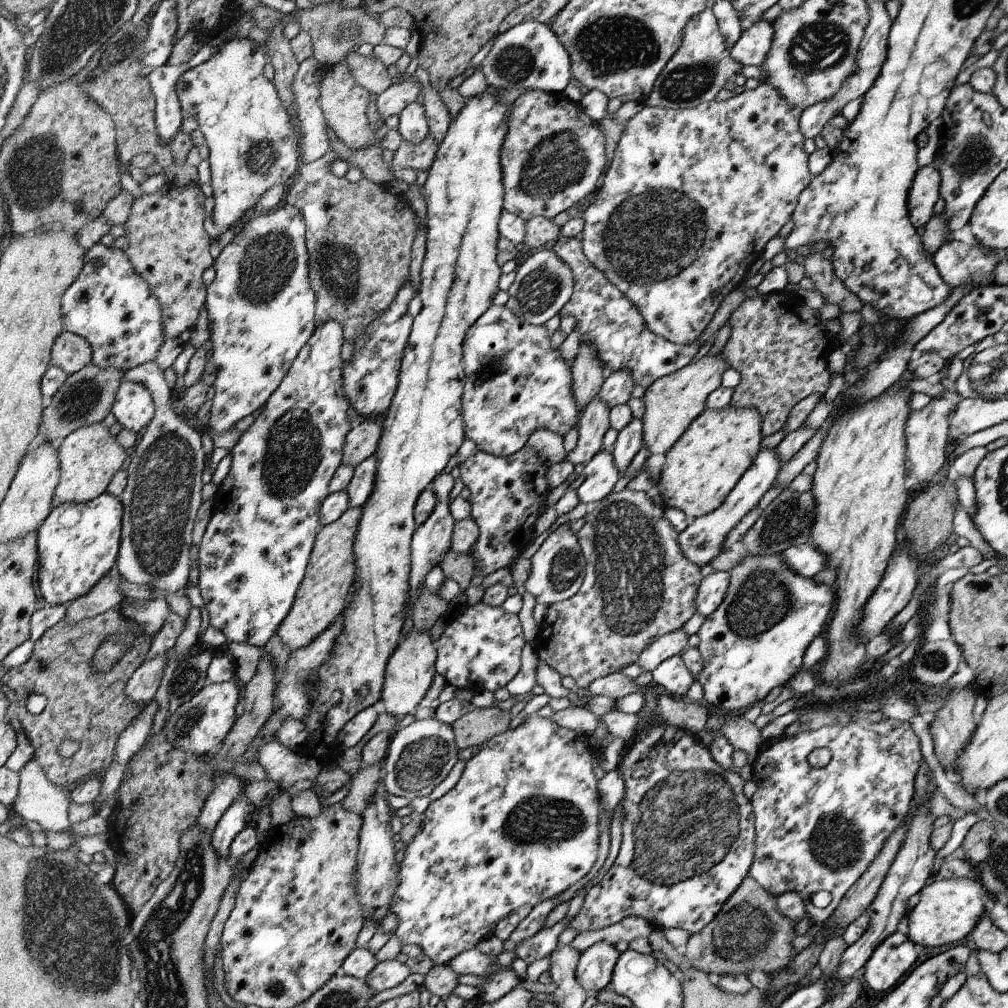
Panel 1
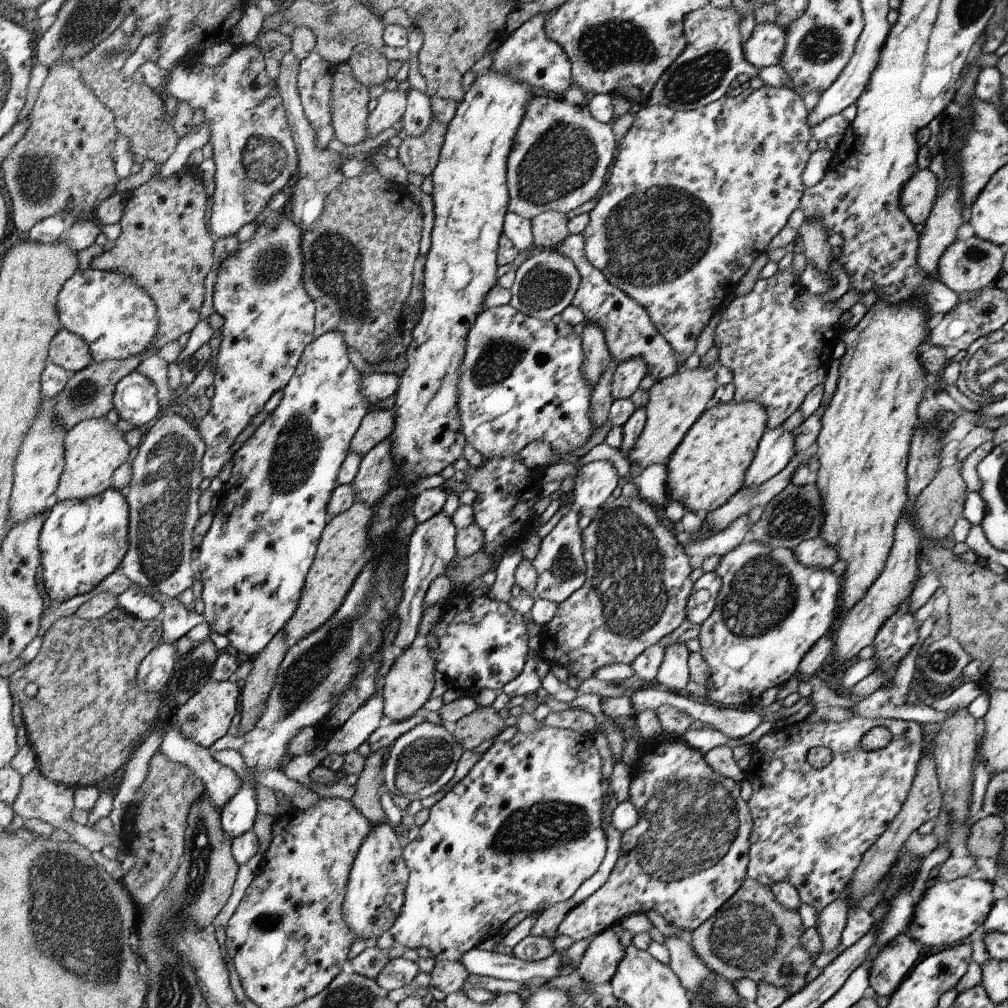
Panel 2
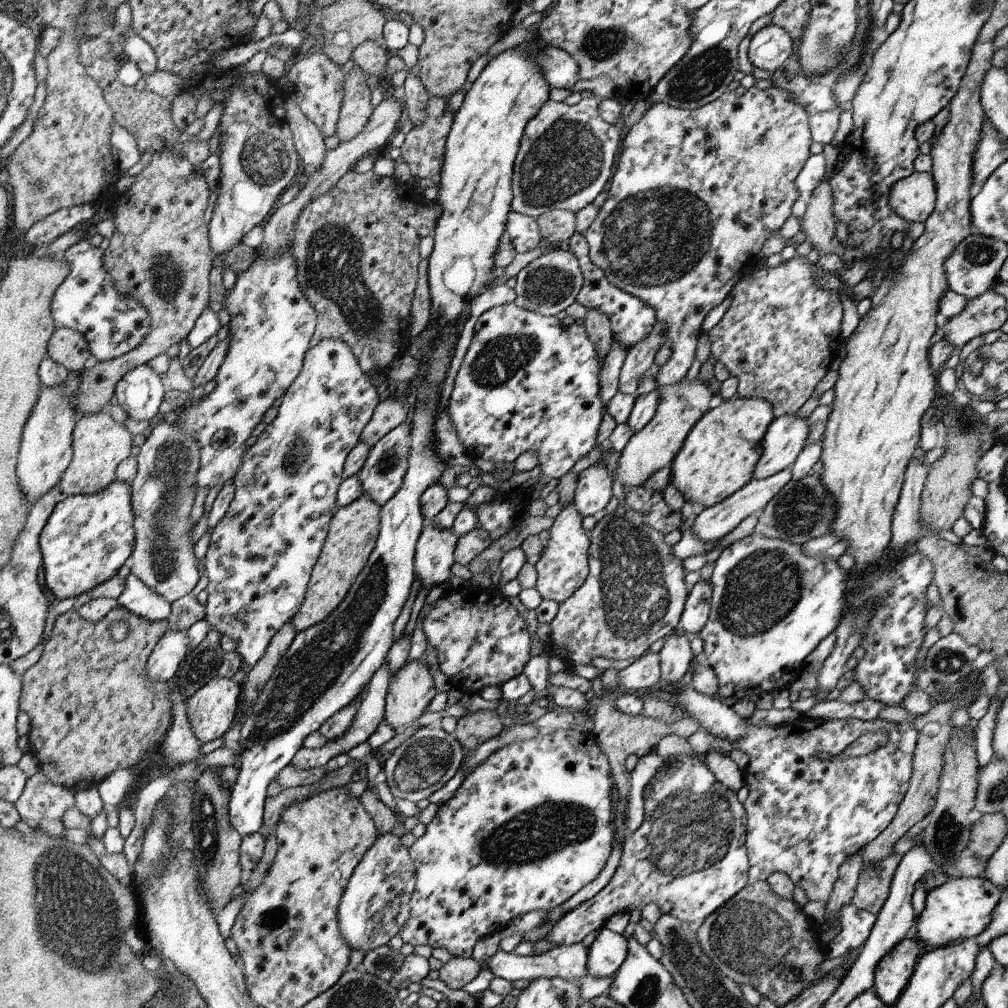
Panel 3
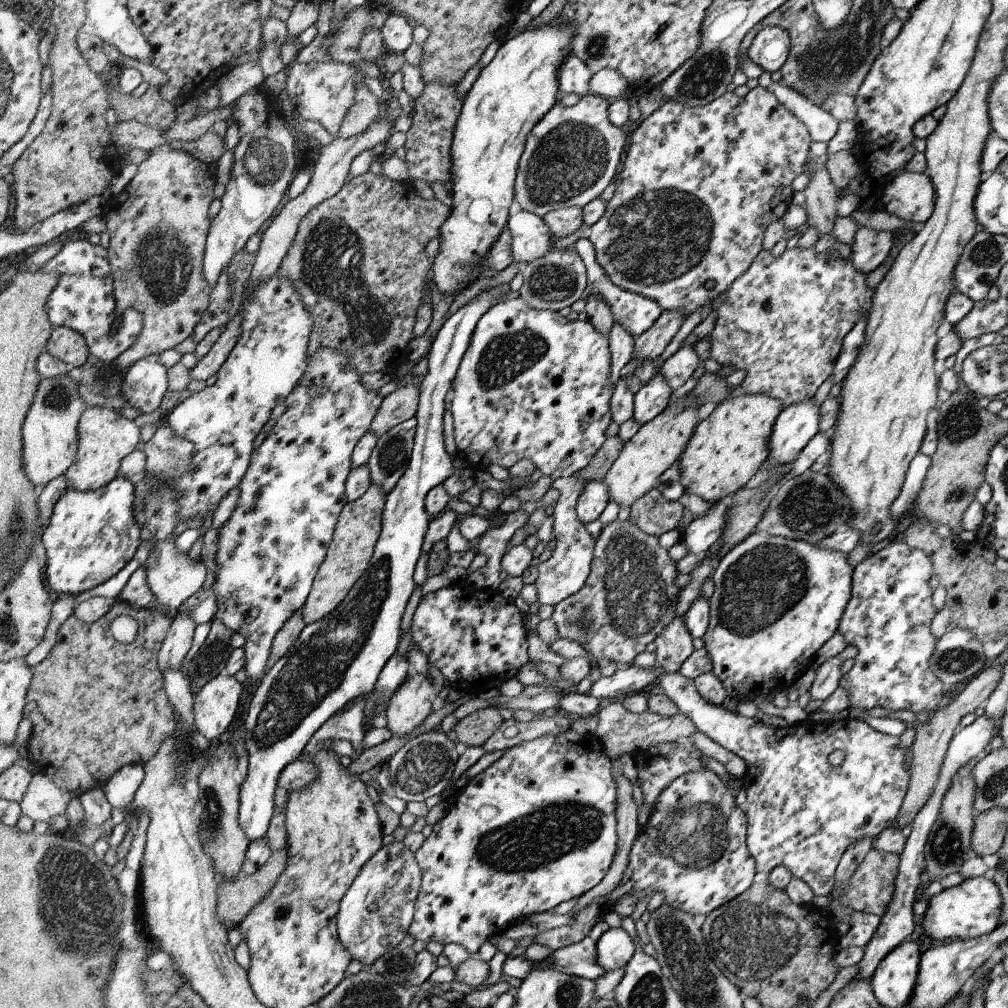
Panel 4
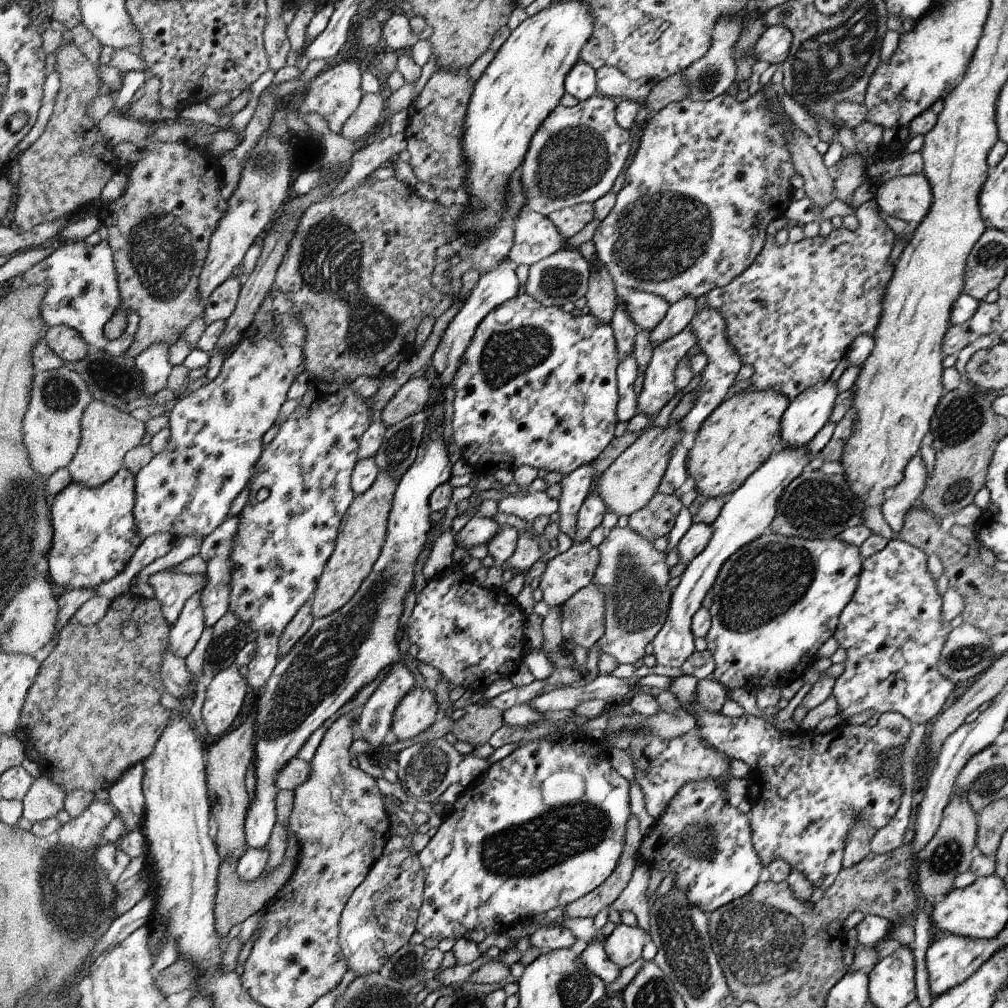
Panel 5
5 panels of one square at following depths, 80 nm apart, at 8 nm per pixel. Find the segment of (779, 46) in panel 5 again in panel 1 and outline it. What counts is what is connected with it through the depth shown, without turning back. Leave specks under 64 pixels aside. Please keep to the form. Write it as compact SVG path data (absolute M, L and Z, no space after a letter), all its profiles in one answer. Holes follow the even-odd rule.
M762 19L743 30L738 42L729 51L735 61L743 66L761 66L770 50L772 39L772 25Z

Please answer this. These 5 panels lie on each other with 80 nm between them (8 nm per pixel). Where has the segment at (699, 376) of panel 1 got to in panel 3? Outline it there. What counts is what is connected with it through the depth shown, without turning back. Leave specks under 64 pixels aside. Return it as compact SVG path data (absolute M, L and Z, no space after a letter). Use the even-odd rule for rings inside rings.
M684 378L680 383L666 386L656 384L655 390L659 394L659 399L654 416L640 432L630 437L621 452L618 468L613 472L614 480L619 480L624 487L643 486L654 474L672 464L688 438L689 432L709 411L708 403L713 396L708 382L700 379Z

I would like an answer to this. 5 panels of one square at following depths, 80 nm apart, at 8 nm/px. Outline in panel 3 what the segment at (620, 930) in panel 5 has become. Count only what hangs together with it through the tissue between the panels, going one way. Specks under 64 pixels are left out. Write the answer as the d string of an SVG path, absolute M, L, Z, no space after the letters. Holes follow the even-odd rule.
M605 926L588 948L587 974L600 978L614 976L628 954L628 941Z

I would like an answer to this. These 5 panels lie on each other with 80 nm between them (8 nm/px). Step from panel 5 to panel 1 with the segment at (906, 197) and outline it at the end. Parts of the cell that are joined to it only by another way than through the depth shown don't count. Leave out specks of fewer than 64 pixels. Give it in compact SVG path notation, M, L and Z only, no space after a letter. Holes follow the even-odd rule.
M932 164L922 167L909 190L909 216L914 228L926 226L934 215L934 204L941 197L941 173Z

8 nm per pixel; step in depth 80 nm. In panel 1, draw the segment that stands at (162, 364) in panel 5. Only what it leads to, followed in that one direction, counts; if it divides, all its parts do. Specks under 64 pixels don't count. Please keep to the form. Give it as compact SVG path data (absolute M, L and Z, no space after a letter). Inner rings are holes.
M126 381L119 390L113 414L123 428L137 433L152 422L156 405L144 385Z

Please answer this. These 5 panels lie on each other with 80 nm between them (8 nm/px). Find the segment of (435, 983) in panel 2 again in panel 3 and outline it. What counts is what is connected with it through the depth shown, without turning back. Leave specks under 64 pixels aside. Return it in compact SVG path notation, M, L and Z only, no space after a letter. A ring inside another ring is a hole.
M452 957L439 969L438 979L442 980L448 988L458 990L464 988L468 982L472 982L478 976L481 968L480 962L473 957L467 959Z

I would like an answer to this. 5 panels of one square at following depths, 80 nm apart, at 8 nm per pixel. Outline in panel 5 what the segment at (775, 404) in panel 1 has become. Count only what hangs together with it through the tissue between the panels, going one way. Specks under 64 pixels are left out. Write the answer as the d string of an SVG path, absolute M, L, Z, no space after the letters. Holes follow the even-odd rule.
M875 198L863 203L856 208L856 216L859 220L859 226L856 231L849 231L845 227L841 230L833 230L827 238L820 236L811 239L802 239L797 243L787 242L784 246L777 246L774 237L768 237L764 250L757 256L756 262L744 271L739 277L733 280L732 283L726 286L715 288L706 294L706 306L720 310L721 315L728 322L728 336L730 344L737 350L737 355L742 360L743 366L751 366L753 375L751 376L752 390L768 390L772 389L782 393L788 400L792 402L801 392L809 388L818 386L818 382L828 381L830 374L834 372L834 368L840 364L840 360L846 354L846 348L850 343L857 338L858 335L869 334L873 336L873 332L880 326L882 314L884 314L884 300L888 284L892 280L893 272L896 270L896 264L890 266L888 258L896 240L894 233L888 225L878 215L880 208L877 205Z

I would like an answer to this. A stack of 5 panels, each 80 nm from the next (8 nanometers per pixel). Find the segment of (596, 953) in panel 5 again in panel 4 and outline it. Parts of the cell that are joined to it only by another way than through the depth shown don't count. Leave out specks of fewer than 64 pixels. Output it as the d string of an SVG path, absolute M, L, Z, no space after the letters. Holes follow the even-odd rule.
M588 936L580 942L553 951L545 958L545 964L562 974L594 981L606 973L597 963L595 944L595 940Z

